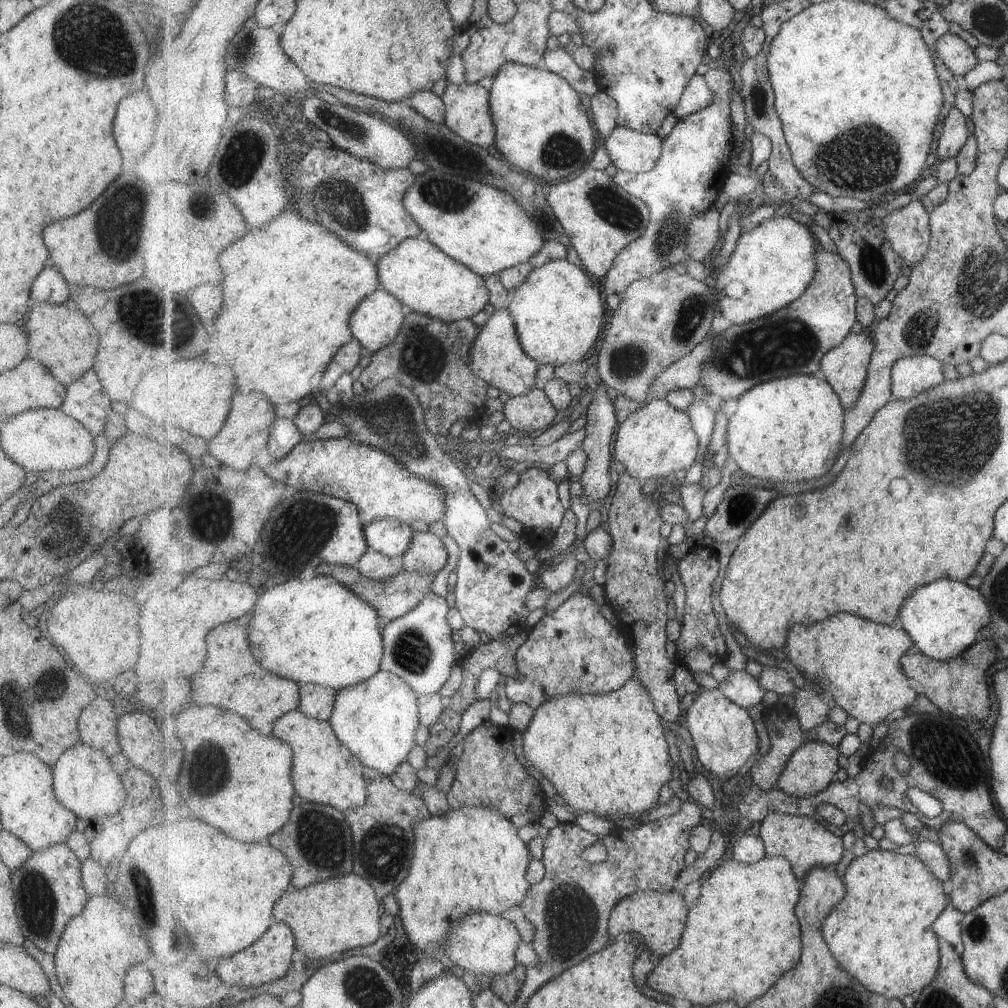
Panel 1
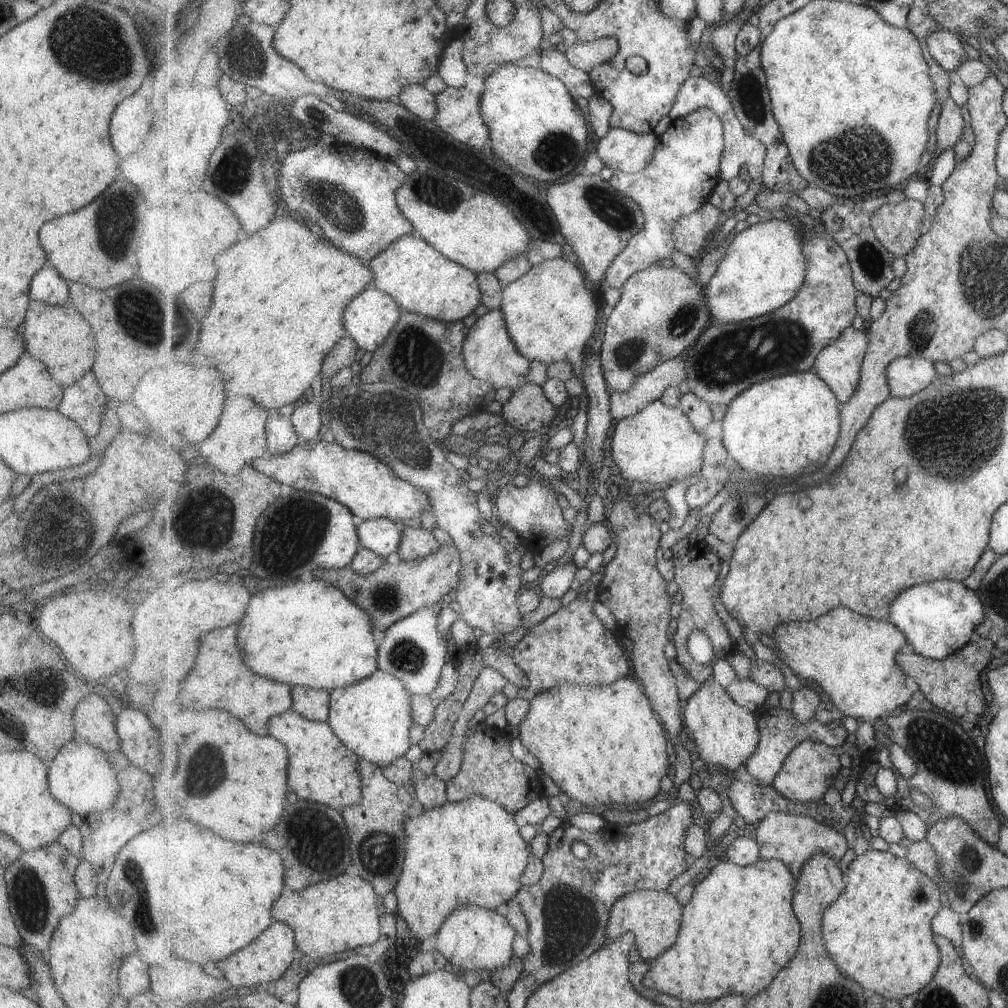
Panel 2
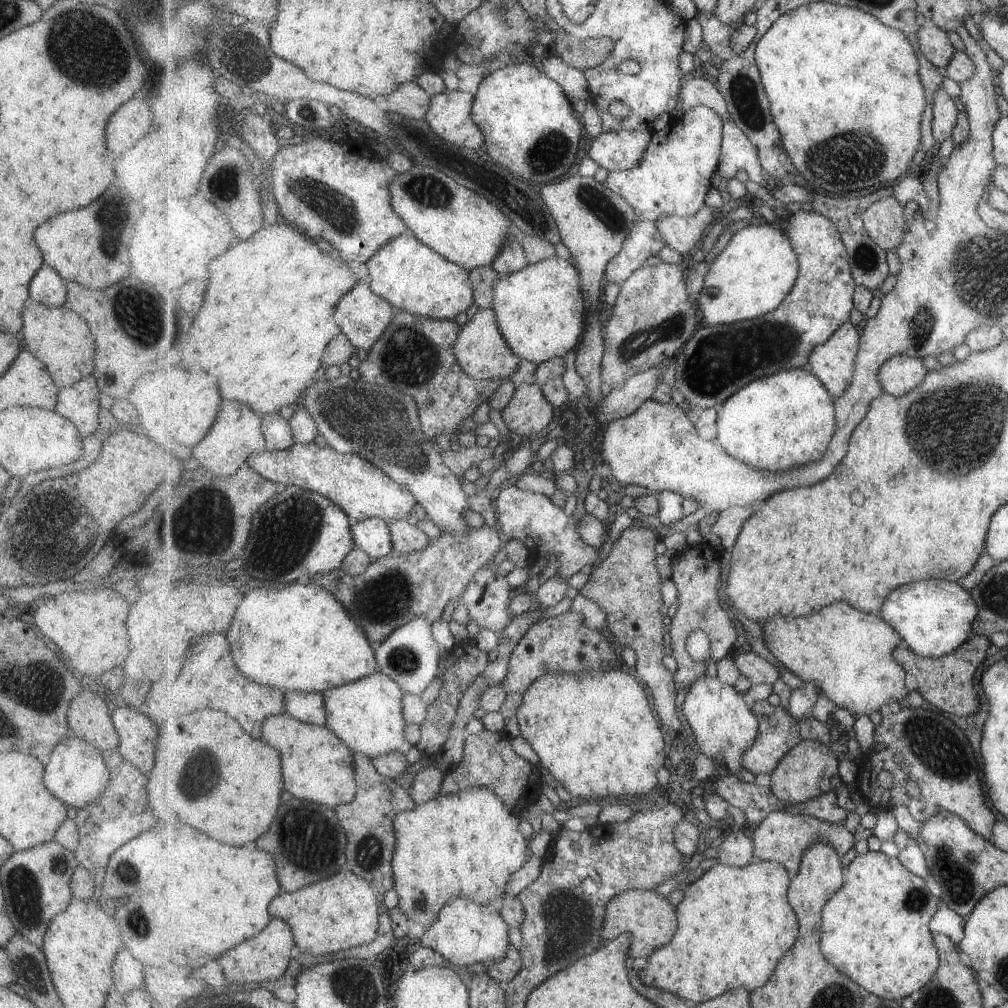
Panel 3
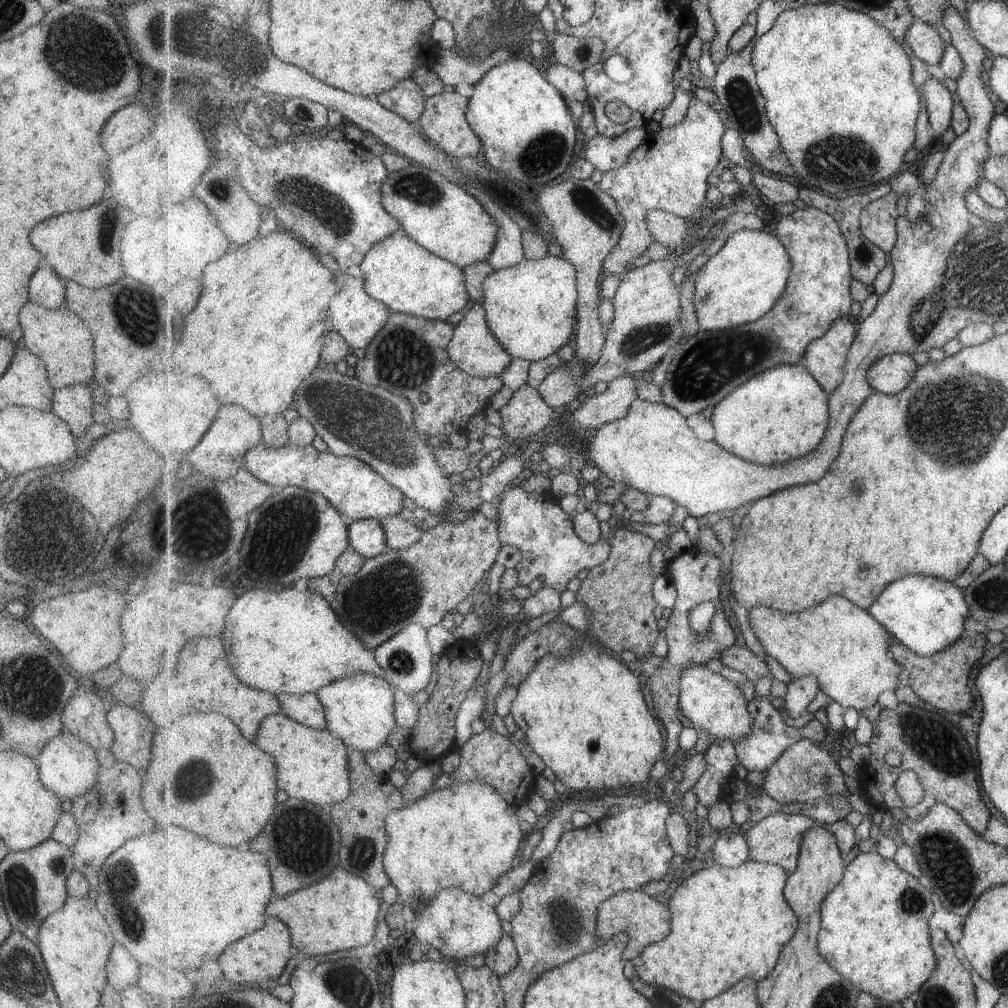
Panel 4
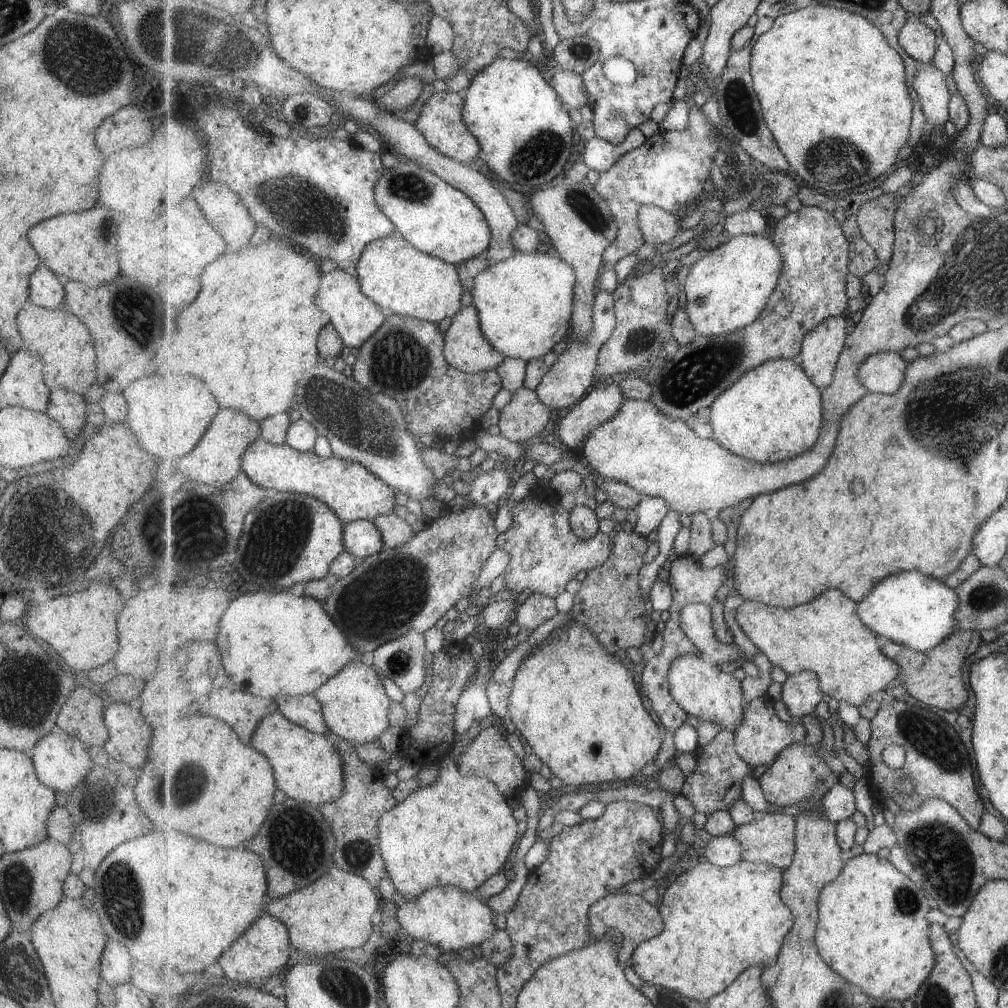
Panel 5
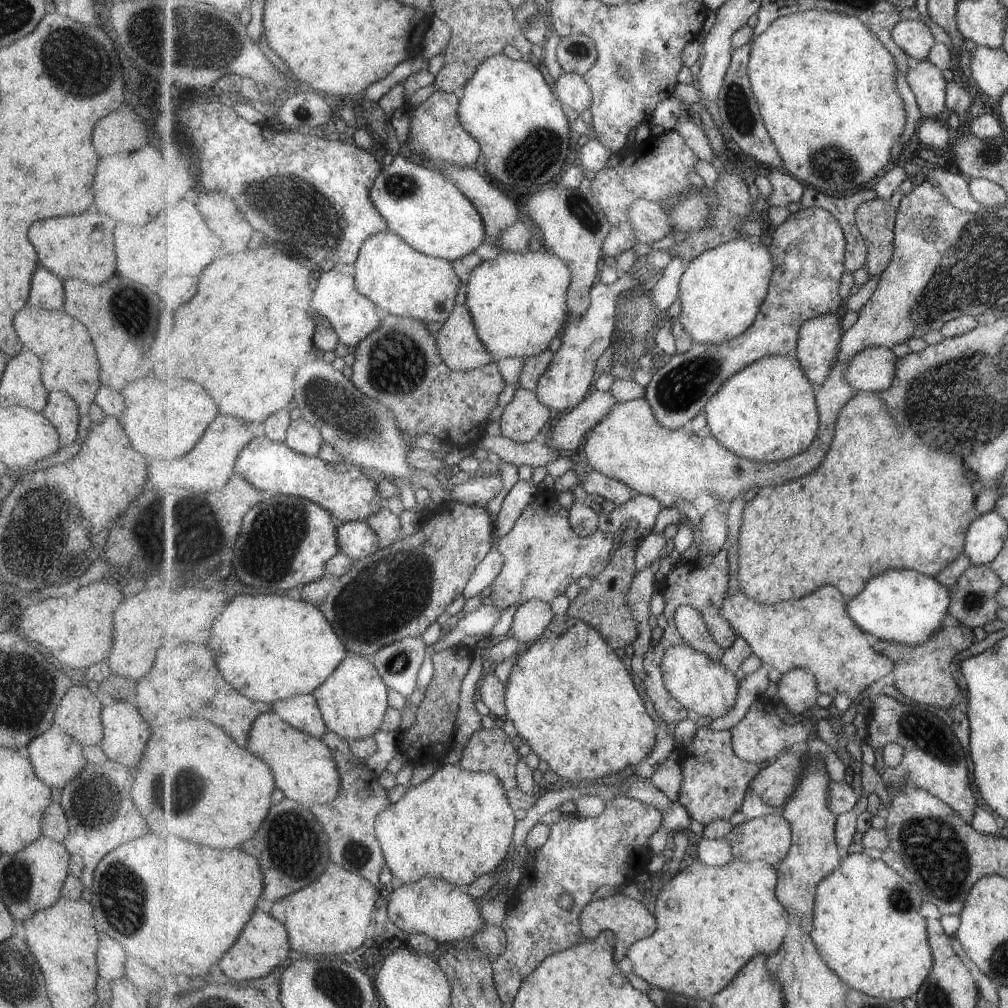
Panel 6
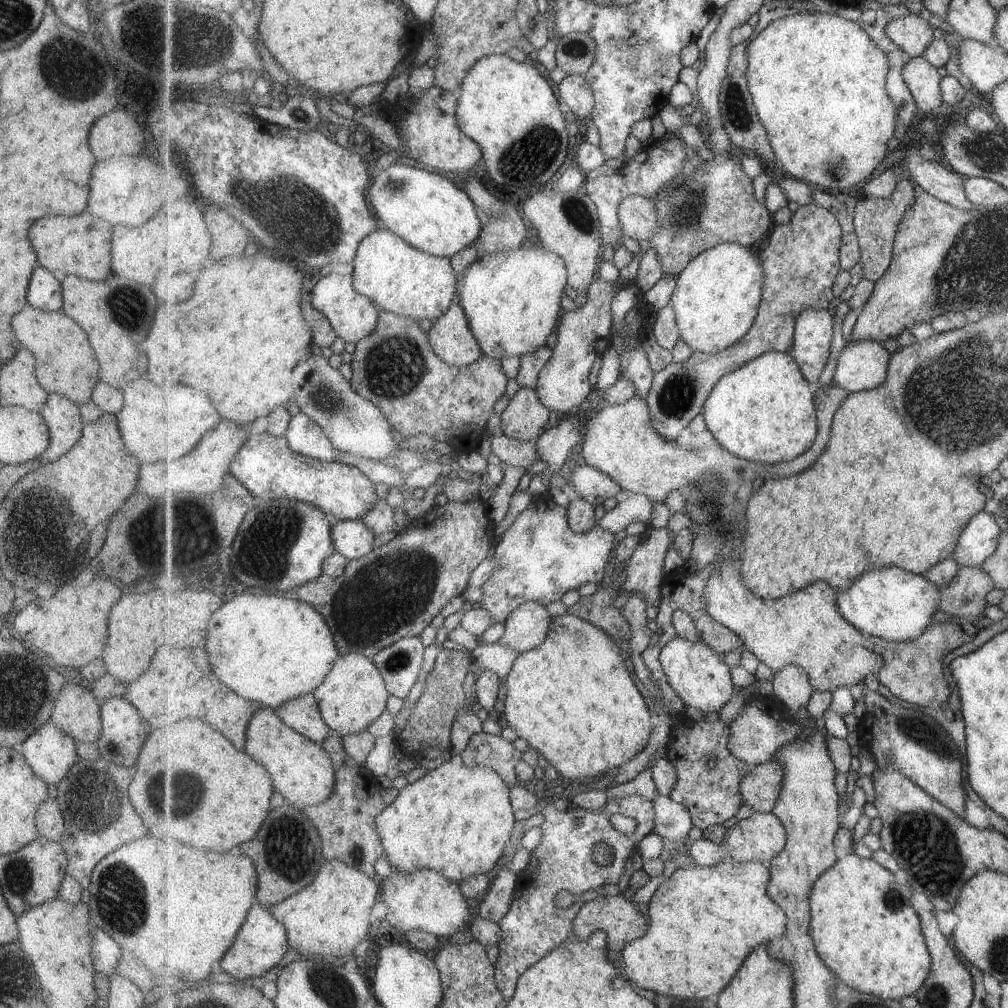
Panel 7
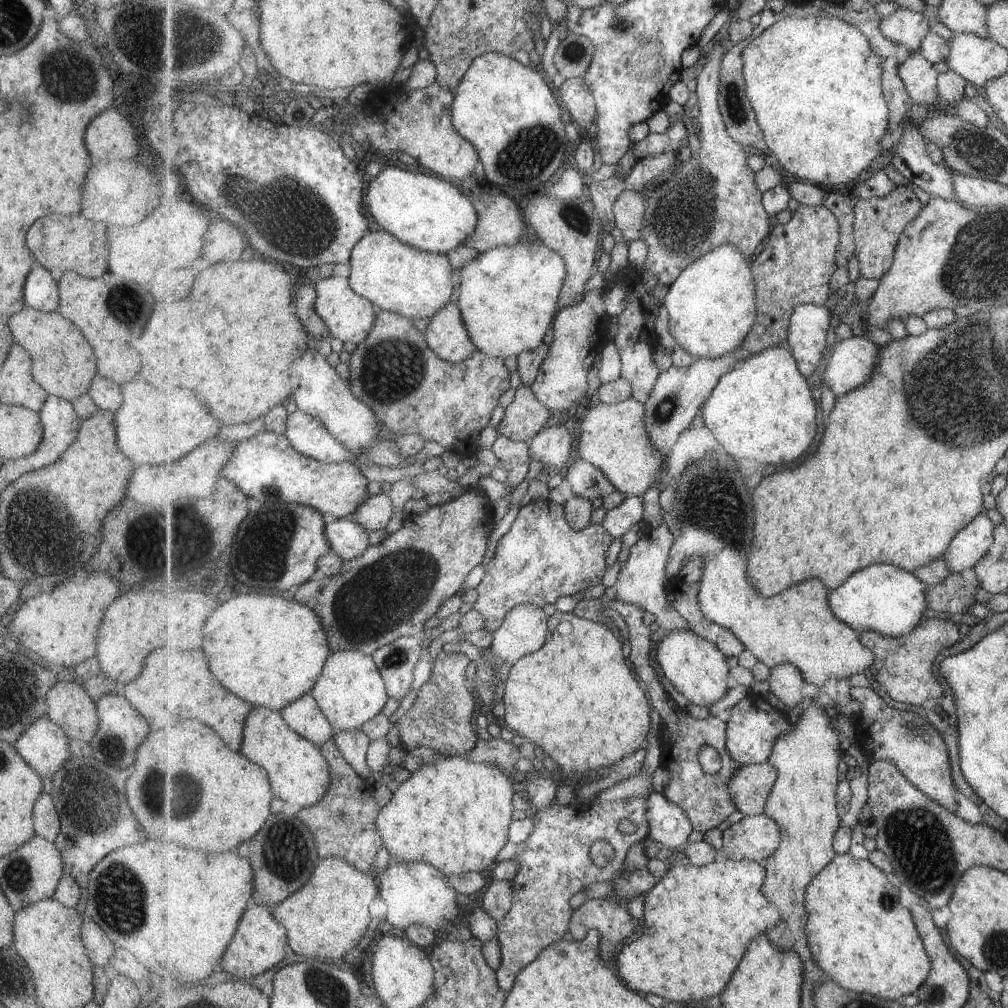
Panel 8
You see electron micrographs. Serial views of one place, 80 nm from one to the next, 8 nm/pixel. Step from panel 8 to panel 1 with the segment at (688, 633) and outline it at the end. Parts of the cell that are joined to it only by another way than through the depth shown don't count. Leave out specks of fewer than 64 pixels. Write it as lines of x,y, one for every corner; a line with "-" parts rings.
719,688
707,689
685,714
688,730
695,744
695,753
703,766
727,788
738,778
739,770
759,750
759,734
746,708
727,698

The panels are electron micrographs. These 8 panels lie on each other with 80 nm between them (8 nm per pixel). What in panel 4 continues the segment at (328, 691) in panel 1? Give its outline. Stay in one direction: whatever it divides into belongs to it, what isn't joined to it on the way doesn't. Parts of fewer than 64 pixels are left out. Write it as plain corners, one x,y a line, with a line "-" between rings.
317,693
278,695
282,712
292,719
316,729
327,729
326,708

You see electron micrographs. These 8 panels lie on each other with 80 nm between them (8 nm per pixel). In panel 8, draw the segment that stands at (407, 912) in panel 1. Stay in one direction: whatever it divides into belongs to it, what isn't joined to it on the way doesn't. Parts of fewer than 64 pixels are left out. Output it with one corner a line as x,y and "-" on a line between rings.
463,755
442,757
425,762
411,774
411,778
399,785
391,802
379,812
376,824
392,857
404,862
424,861
447,876
459,878
465,872
483,872
492,868
497,854
509,841
515,784
495,764
472,762

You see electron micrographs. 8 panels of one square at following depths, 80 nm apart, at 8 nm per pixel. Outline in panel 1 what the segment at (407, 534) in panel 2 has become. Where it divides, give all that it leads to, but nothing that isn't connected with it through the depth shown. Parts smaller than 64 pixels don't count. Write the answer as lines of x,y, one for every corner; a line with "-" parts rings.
416,532
410,549
402,559
403,568
433,577
445,568
449,550
445,542
431,532

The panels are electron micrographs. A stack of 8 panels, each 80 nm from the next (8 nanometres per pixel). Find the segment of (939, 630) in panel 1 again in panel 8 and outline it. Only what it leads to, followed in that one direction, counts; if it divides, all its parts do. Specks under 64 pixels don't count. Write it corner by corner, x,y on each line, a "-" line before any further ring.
873,564
873,566
865,568
863,572
855,572
855,576
851,576
851,580
847,580
847,584
843,584
843,588
829,590
829,606
839,620
843,620
852,628
860,631
877,630
884,636
899,637
911,634
919,626
921,620
924,620
923,614
929,606
927,590
929,590
929,585
906,569
893,564

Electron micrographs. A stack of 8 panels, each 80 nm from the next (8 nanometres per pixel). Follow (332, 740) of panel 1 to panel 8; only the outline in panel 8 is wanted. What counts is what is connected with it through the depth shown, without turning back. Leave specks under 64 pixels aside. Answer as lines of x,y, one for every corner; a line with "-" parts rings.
254,706
247,716
247,732
243,756
267,770
274,796
301,809
318,804
327,795
331,785
331,772
320,747
298,734
280,711

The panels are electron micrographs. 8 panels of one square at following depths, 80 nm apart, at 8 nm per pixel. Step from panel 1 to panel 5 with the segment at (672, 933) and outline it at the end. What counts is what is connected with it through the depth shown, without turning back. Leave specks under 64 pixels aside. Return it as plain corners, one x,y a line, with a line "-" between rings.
611,893
598,900
590,908
590,933
593,940
602,939
609,932
621,932
624,943
619,952
620,962
632,960
637,947
645,941
661,936
665,930
665,922
660,907
650,904
641,895
630,893

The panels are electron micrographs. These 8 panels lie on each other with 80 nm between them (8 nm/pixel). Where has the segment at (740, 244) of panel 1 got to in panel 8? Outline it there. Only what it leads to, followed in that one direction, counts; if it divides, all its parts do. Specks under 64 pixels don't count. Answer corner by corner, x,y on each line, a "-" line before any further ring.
733,244
719,246
695,264
691,264
665,296
664,306
669,310
669,328
677,346
694,360
721,358
745,342
757,316
753,268
739,248

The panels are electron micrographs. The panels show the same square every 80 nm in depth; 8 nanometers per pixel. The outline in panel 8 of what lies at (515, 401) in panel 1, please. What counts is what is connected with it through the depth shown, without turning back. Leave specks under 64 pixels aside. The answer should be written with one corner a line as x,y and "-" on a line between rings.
523,383
516,389
516,397
505,409
506,414
497,430
510,440
530,442
539,435
547,420
551,418
549,411
550,409
539,401
532,387

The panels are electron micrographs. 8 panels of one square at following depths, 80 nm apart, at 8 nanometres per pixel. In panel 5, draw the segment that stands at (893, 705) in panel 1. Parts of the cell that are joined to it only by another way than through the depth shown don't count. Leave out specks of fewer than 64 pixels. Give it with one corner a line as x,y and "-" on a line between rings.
829,590
815,602
787,610
744,599
736,611
737,624
756,648
765,653
775,666
779,666
788,676
801,674
803,671
816,672
824,694
839,702
844,700
855,707
863,706
867,700
871,700
875,692
886,690
895,684
895,678
901,672
900,664
884,651
880,634
863,622
858,615
857,604
839,590

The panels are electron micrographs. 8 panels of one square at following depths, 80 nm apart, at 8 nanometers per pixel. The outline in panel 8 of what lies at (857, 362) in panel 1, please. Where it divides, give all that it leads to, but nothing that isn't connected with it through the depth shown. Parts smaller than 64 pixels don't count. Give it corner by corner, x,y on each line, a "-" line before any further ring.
812,303
797,304
791,314
787,347
798,361
799,371
809,378
819,362
827,359
833,342
831,310

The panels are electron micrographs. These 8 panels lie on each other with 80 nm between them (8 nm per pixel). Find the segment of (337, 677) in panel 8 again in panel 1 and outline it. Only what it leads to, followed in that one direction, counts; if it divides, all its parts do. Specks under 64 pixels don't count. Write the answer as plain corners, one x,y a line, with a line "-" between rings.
381,670
363,682
338,691
335,708
329,721
342,743
347,745
366,767
392,777
417,745
416,738
421,725
419,699
418,692
405,679
395,673

